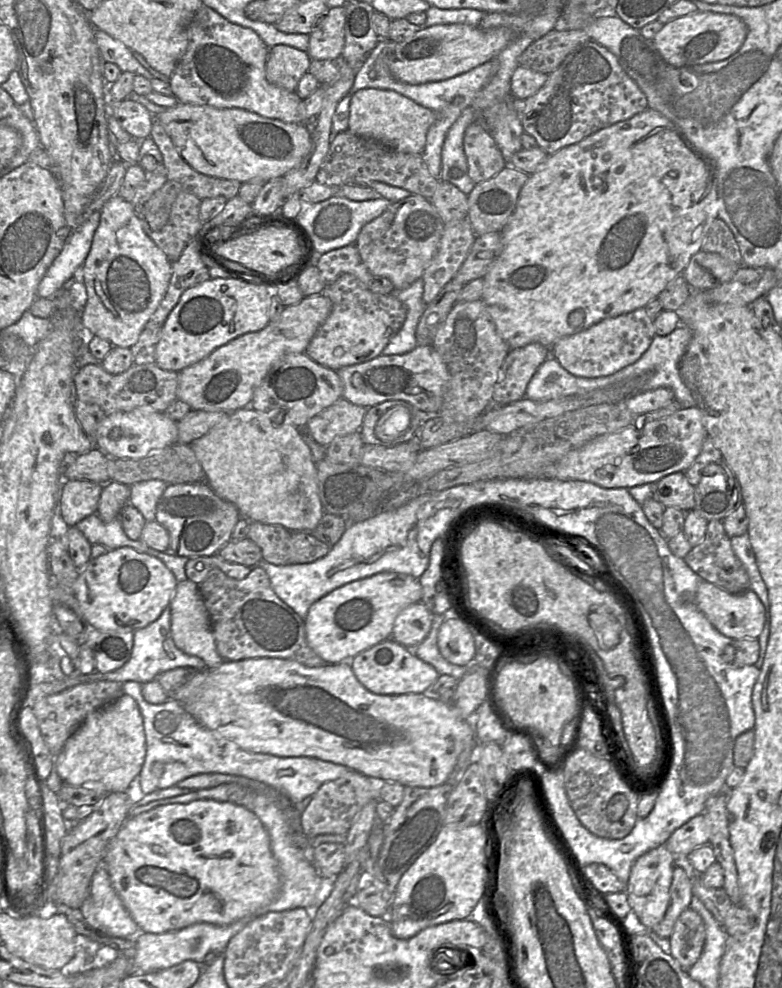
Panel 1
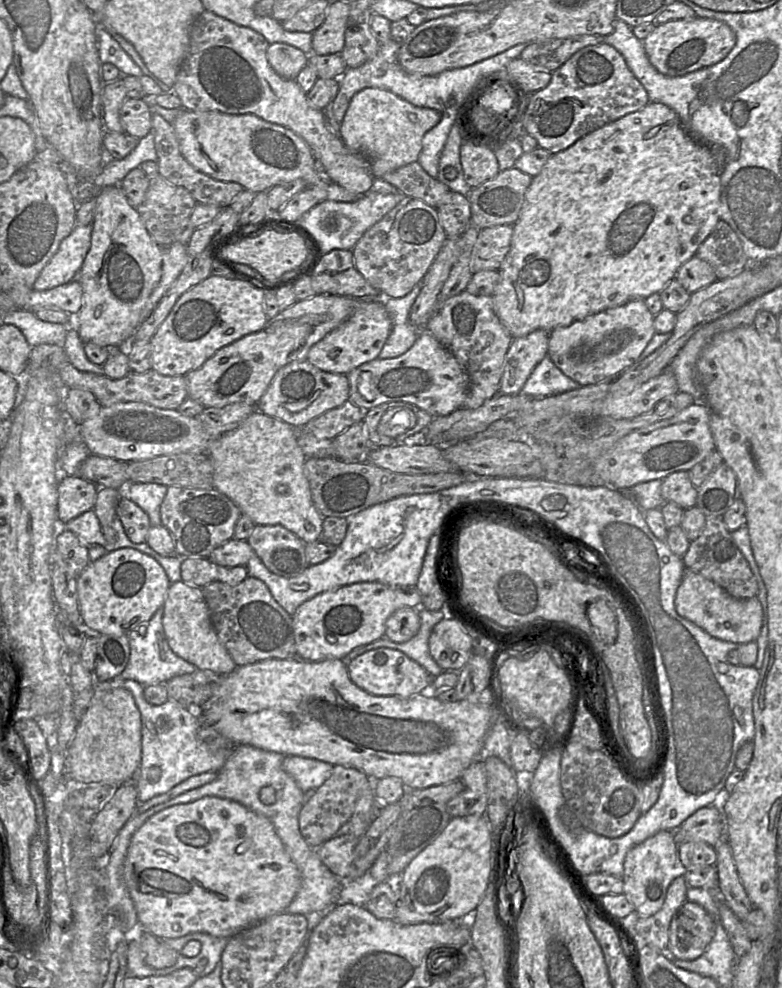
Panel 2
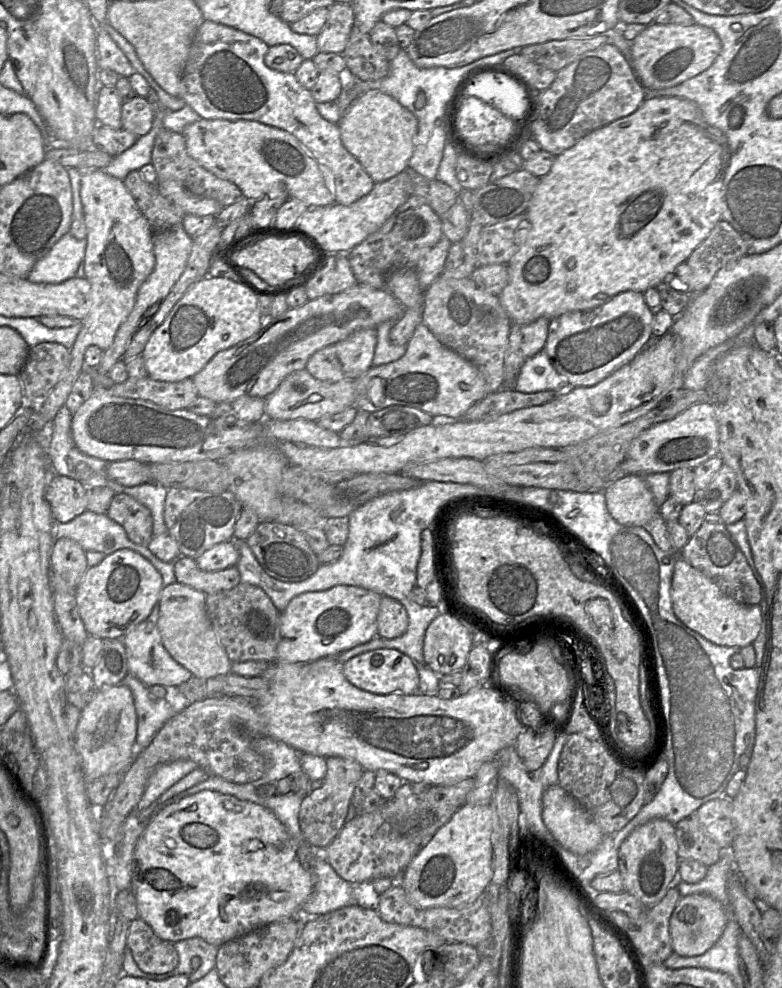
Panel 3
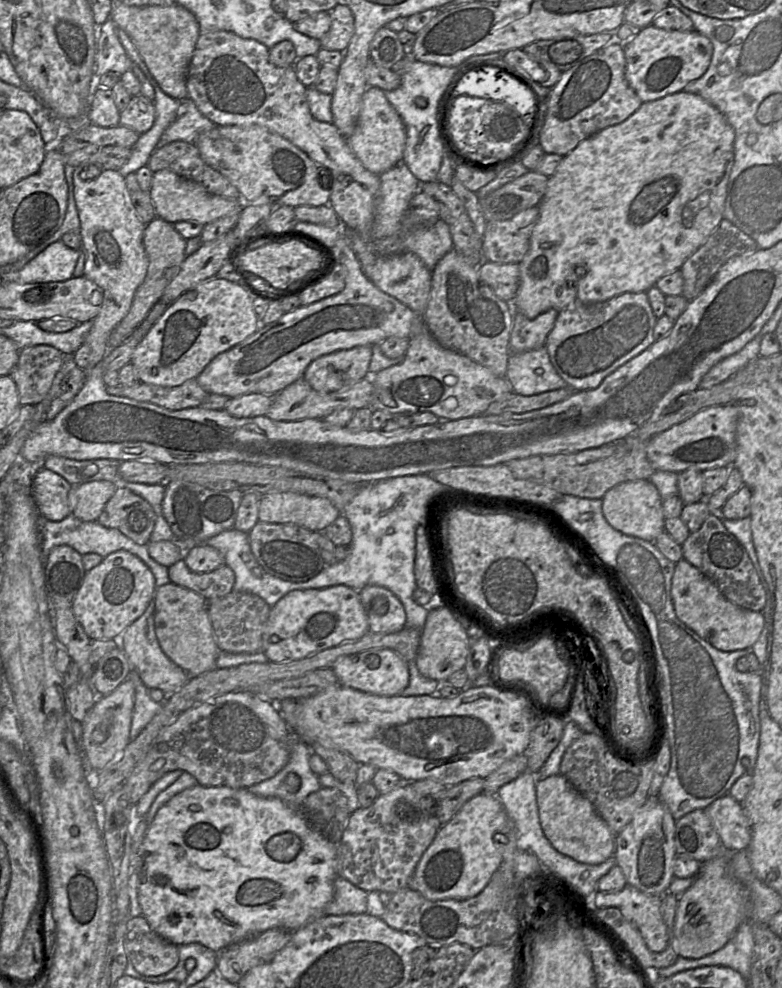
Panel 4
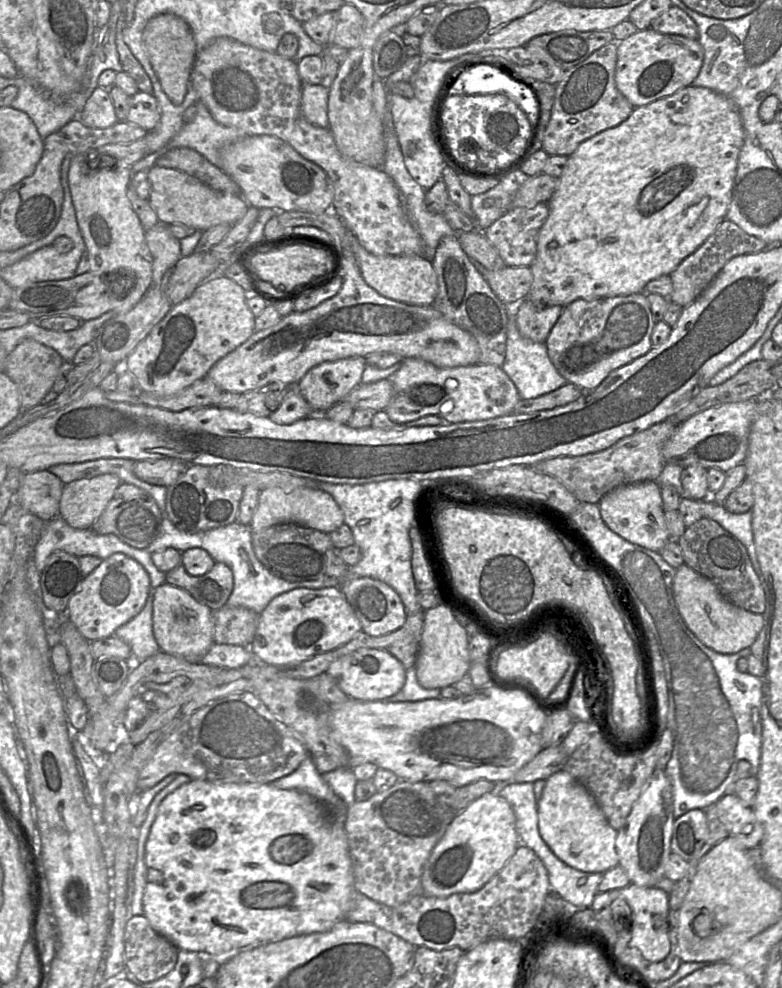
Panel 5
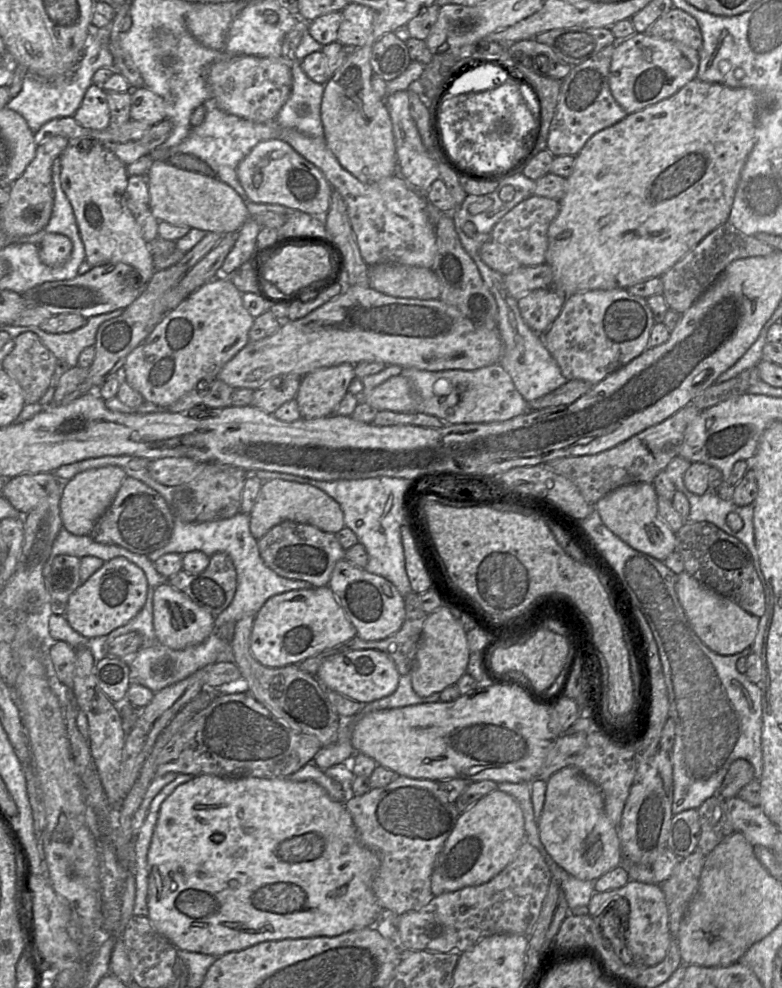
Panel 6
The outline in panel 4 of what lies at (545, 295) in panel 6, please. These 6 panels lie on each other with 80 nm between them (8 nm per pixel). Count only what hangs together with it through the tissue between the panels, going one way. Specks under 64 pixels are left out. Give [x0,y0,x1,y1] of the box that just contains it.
[509,309,559,353]

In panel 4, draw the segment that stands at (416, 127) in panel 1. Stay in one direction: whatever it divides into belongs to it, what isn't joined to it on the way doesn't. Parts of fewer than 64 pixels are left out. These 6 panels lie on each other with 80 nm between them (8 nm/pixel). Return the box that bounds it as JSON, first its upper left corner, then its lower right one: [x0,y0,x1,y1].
[347,87,406,176]

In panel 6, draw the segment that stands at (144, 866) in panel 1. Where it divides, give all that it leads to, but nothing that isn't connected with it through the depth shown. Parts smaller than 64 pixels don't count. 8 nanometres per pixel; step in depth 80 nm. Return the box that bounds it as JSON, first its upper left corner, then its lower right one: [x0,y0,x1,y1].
[148,775,383,957]

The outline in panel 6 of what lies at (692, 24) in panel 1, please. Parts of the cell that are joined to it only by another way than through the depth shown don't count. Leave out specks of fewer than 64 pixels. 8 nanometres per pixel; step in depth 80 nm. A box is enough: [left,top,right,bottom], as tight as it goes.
[609,32,699,114]

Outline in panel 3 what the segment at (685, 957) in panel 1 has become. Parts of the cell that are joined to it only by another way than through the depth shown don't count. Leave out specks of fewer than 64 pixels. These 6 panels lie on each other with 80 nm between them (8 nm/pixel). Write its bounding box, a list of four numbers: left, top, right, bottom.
[669,894,728,956]

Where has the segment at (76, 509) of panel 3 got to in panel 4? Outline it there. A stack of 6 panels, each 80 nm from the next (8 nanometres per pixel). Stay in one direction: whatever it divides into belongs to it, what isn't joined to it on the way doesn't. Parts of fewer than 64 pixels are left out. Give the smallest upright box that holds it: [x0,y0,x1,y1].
[32,467,72,521]

